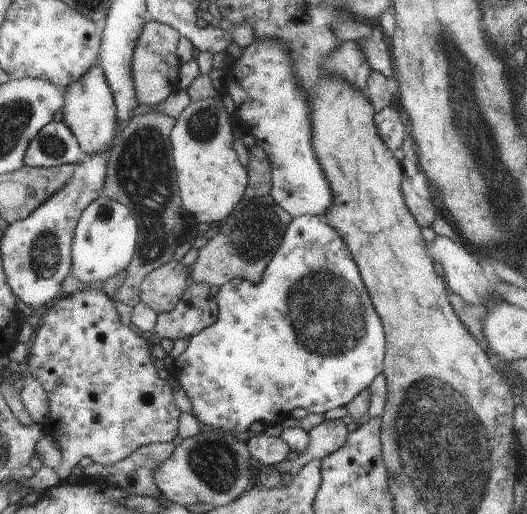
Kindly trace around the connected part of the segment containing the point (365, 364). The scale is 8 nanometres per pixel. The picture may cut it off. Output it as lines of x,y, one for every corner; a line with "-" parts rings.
304,215
292,218
283,242
277,245
276,252
267,264
261,279
255,283
243,278
229,280
224,287
221,287
217,294
217,304
220,305
220,319
212,327
205,328
204,331
189,338
189,346
175,360
169,361
171,376
179,382
180,388
186,393
191,402
191,414
201,422
203,429
219,430
219,432
247,432
253,422
261,422
263,427
276,425
277,420
283,418
283,414
293,412
295,408
304,408
310,413
324,414
329,410
345,407
352,403
354,399
365,388
371,386
371,382
381,374
383,370
383,354
385,354
385,336
383,336
383,326
373,310
373,304
369,300
369,294
361,282
359,270
345,246
345,242
339,238
339,234
329,226
327,222
317,216

